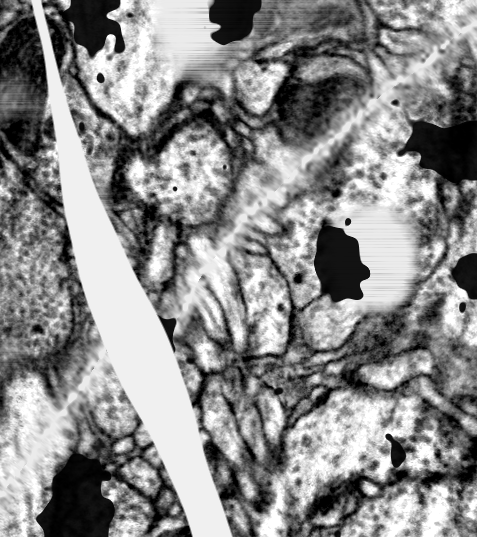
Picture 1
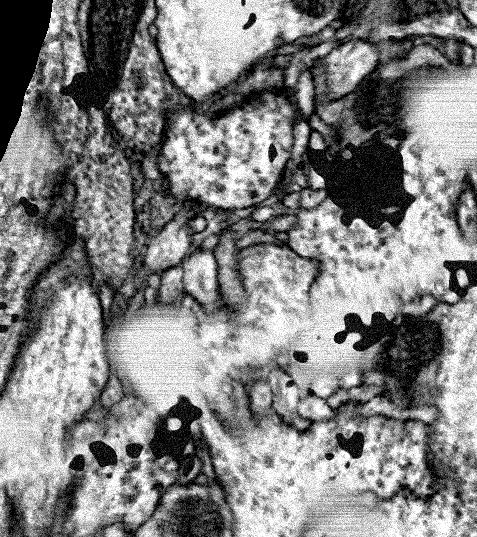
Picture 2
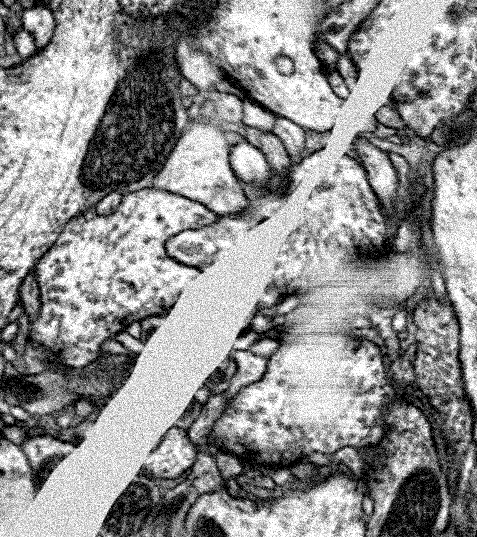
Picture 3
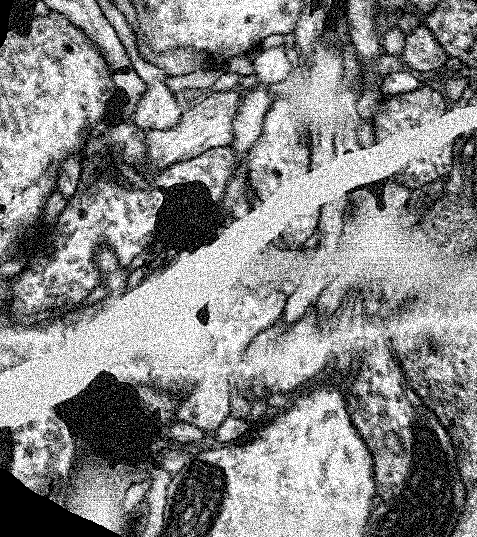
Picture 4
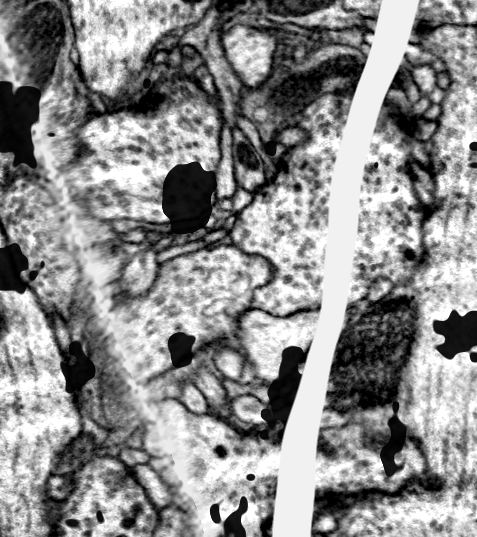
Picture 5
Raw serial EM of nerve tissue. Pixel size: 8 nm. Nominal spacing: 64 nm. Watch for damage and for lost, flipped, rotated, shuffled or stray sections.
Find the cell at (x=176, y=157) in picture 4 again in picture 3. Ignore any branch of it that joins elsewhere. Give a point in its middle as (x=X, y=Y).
(x=196, y=169)

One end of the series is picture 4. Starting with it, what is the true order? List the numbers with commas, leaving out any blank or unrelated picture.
4, 1, 2, 5, 3

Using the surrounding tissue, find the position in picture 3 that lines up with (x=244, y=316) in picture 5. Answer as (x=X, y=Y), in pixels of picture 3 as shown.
(x=225, y=202)

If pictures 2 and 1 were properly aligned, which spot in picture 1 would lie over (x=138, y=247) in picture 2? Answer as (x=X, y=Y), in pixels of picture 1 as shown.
(x=72, y=295)

